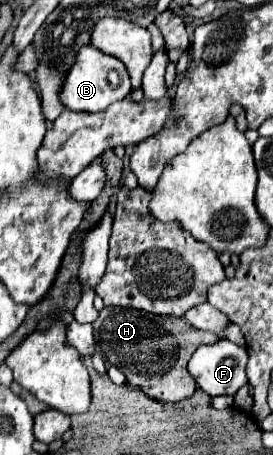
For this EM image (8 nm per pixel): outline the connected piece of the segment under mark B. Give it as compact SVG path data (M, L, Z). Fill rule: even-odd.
M85 45L77 51L75 63L69 67L69 71L65 75L59 97L61 97L63 107L67 107L71 111L101 111L101 109L109 107L109 103L125 99L129 93L131 93L131 81L129 81L125 65L117 57L103 53L103 51L95 49L93 45ZM111 69L121 73L121 85L119 87L111 87L107 81L107 75Z

